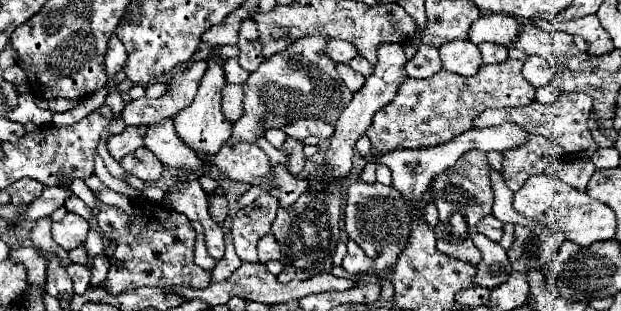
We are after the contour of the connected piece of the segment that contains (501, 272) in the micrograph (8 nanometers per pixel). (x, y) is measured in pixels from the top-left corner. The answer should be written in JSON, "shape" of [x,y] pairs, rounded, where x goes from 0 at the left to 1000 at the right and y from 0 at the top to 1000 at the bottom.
{"shape":[[[762,752],[758,759],[765,791],[775,804],[775,842],[771,842],[771,875],[765,887],[765,907],[771,920],[781,926],[797,926],[807,907],[813,907],[813,894],[820,894],[820,881],[826,875],[826,862],[820,855],[820,823],[816,810],[807,797],[807,785],[800,778],[787,778],[787,765],[781,765],[778,752]]]}

